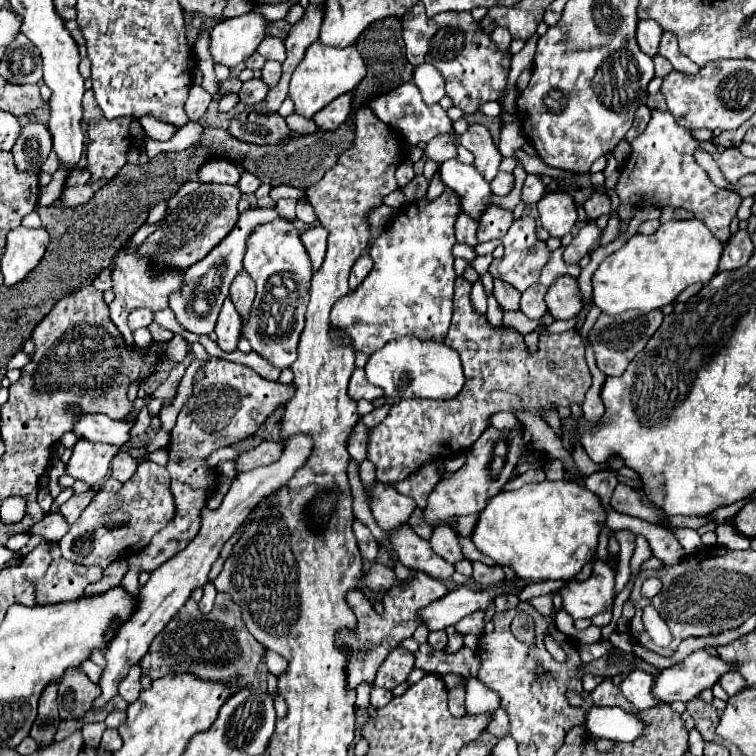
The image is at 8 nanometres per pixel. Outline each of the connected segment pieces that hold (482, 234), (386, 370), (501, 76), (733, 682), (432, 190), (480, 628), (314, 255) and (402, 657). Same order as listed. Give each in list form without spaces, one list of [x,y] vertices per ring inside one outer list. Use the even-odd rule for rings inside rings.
[[[490,206],[482,214],[482,220],[478,222],[478,240],[488,242],[492,238],[504,238],[504,234],[512,226],[512,222],[514,222],[512,210],[504,210],[500,206]]]
[[[404,336],[388,342],[382,350],[374,352],[366,364],[366,378],[384,390],[388,398],[454,398],[464,386],[464,372],[458,352],[446,348],[442,342],[418,340]],[[406,376],[406,380],[402,380]]]
[[[418,2],[402,16],[402,28],[408,62],[412,66],[424,62],[436,66],[446,80],[446,94],[452,98],[456,108],[472,114],[484,102],[500,100],[506,90],[512,52],[500,50],[470,12],[442,12],[434,18],[428,18],[422,2]]]
[[[730,672],[730,676],[722,676],[720,686],[722,686],[730,696],[734,696],[734,694],[738,694],[738,692],[742,692],[742,690],[746,688],[746,682],[744,682],[744,678],[742,678],[738,672]]]
[[[437,170],[429,185],[425,198],[427,200],[434,200],[434,198],[437,198],[440,194],[442,194],[442,192],[444,192],[444,189],[445,187],[439,179],[439,170]]]
[[[478,610],[478,612],[472,612],[470,616],[462,618],[462,620],[456,624],[458,632],[462,632],[462,634],[476,634],[476,636],[482,636],[482,632],[484,632],[484,624],[486,624],[484,616],[486,616],[484,610]]]
[[[312,226],[306,232],[302,232],[302,236],[300,236],[304,246],[306,246],[306,250],[310,252],[314,270],[318,270],[322,266],[322,262],[324,262],[324,256],[326,256],[326,236],[328,236],[328,232],[322,226]]]
[[[394,648],[390,652],[390,656],[378,668],[378,676],[374,680],[374,686],[382,686],[386,690],[392,690],[408,678],[412,668],[414,668],[414,652],[408,652],[404,648]]]

